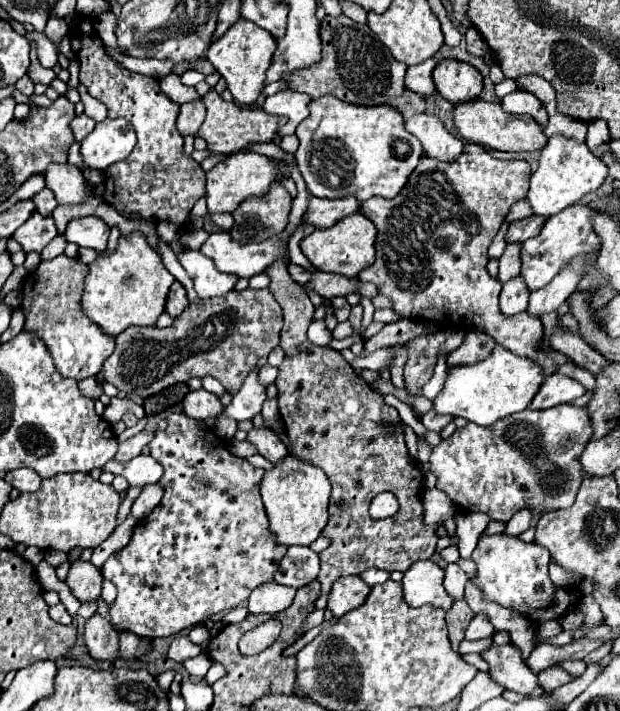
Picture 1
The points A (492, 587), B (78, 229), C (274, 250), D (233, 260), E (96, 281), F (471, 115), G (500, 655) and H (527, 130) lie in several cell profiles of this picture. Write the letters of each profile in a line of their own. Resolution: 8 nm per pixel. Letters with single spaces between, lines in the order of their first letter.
A
B
C D
E
F H
G

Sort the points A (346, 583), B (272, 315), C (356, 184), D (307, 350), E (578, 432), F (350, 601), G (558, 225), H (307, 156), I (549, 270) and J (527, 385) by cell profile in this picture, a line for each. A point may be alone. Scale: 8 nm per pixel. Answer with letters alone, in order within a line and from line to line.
A F
B
C H
D
E
G I
J

